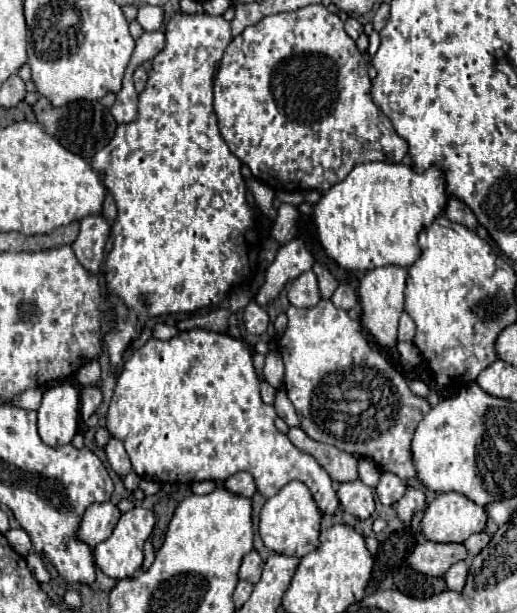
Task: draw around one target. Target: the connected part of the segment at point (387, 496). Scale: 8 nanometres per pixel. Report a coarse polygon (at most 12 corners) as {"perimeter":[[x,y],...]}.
{"perimeter":[[382,472],[376,494],[384,506],[392,506],[409,487],[422,489],[416,478],[402,484],[398,476]]}

